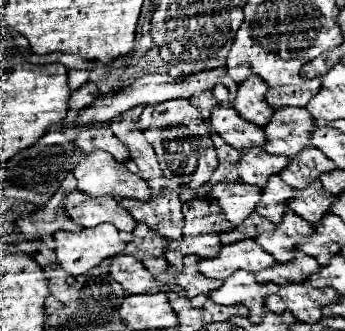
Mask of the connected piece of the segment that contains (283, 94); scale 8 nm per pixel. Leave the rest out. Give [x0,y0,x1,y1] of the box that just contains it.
[265,79,321,109]

